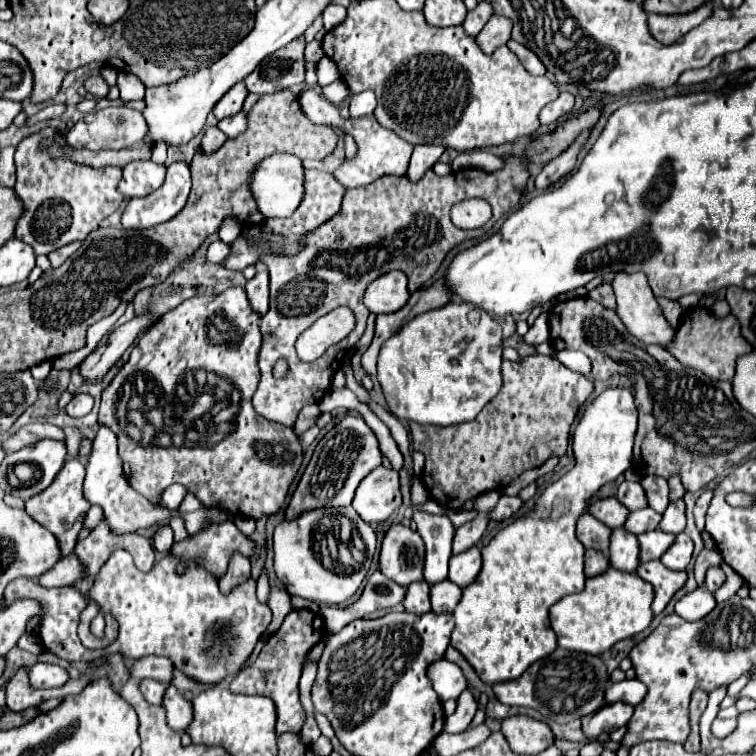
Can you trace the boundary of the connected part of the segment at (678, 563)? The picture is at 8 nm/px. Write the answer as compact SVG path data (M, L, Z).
M684 532L676 536L674 544L662 554L662 564L672 570L686 570L688 562L692 558L692 540Z

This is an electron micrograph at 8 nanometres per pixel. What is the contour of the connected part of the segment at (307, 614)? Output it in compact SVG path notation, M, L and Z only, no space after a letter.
M292 610L284 618L280 630L268 638L268 642L264 644L256 662L252 666L246 666L230 682L230 690L240 692L240 694L262 694L262 696L272 698L276 704L276 712L278 712L276 732L278 734L300 732L306 722L306 712L302 708L300 692L298 692L302 662L304 662L306 654L310 652L310 648L316 646L324 636L326 636L326 626L324 626L320 614L314 614L310 610Z

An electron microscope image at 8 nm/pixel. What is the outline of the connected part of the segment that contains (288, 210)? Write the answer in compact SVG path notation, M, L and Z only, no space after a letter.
M272 154L272 156L264 158L264 162L260 162L260 166L256 166L256 170L252 172L252 178L248 180L248 188L252 190L252 196L256 198L256 206L258 206L260 214L264 214L264 218L292 216L304 196L302 176L304 176L302 162L300 162L300 158L296 158L292 154Z

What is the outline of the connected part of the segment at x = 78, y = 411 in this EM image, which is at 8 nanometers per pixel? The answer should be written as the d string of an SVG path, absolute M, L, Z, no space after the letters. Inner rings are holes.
M78 394L72 398L72 402L66 406L66 412L72 416L72 418L80 418L80 416L86 416L90 410L92 410L92 396L88 394Z

